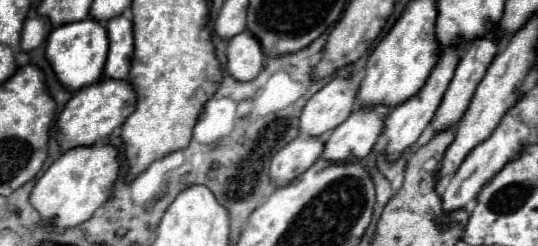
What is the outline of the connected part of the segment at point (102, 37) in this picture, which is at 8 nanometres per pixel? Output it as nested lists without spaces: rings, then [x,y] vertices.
[[[85,18],[81,22],[63,24],[51,30],[47,40],[47,60],[51,62],[57,78],[69,90],[81,90],[81,86],[89,86],[89,82],[97,82],[101,78],[109,52],[109,36],[105,24],[95,18]]]

